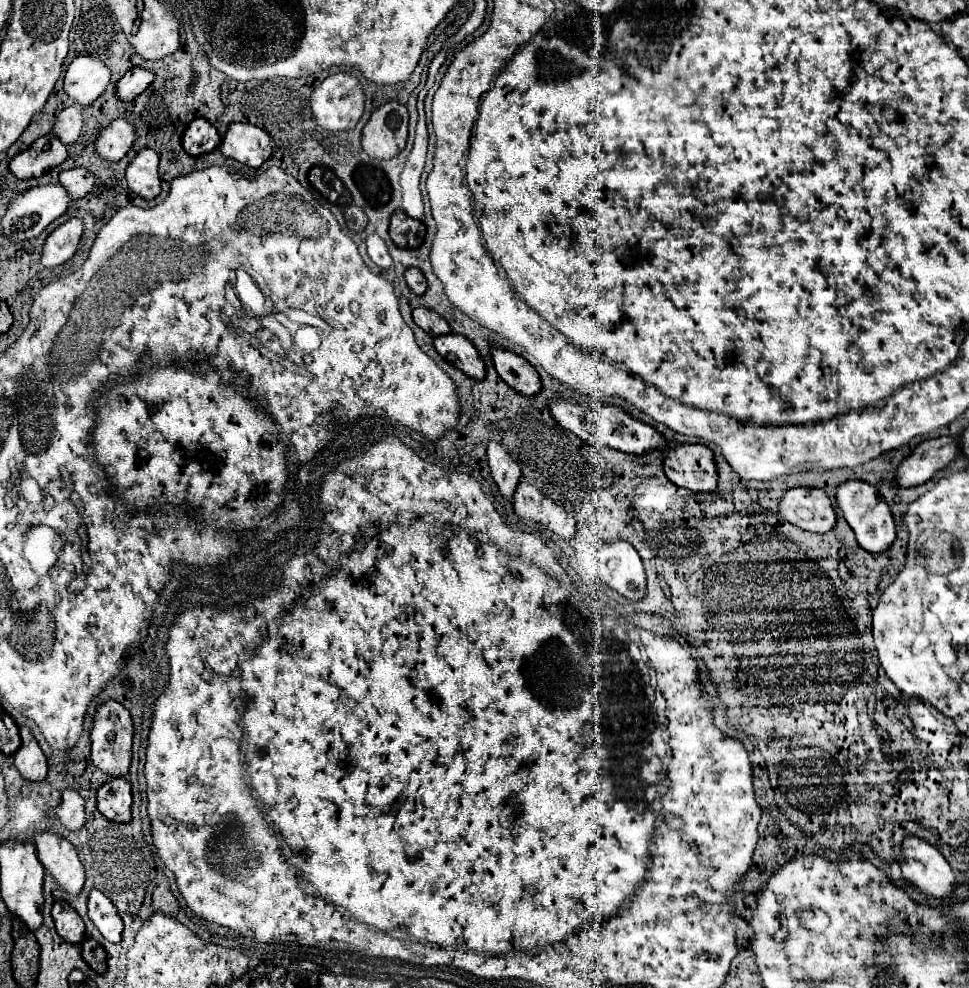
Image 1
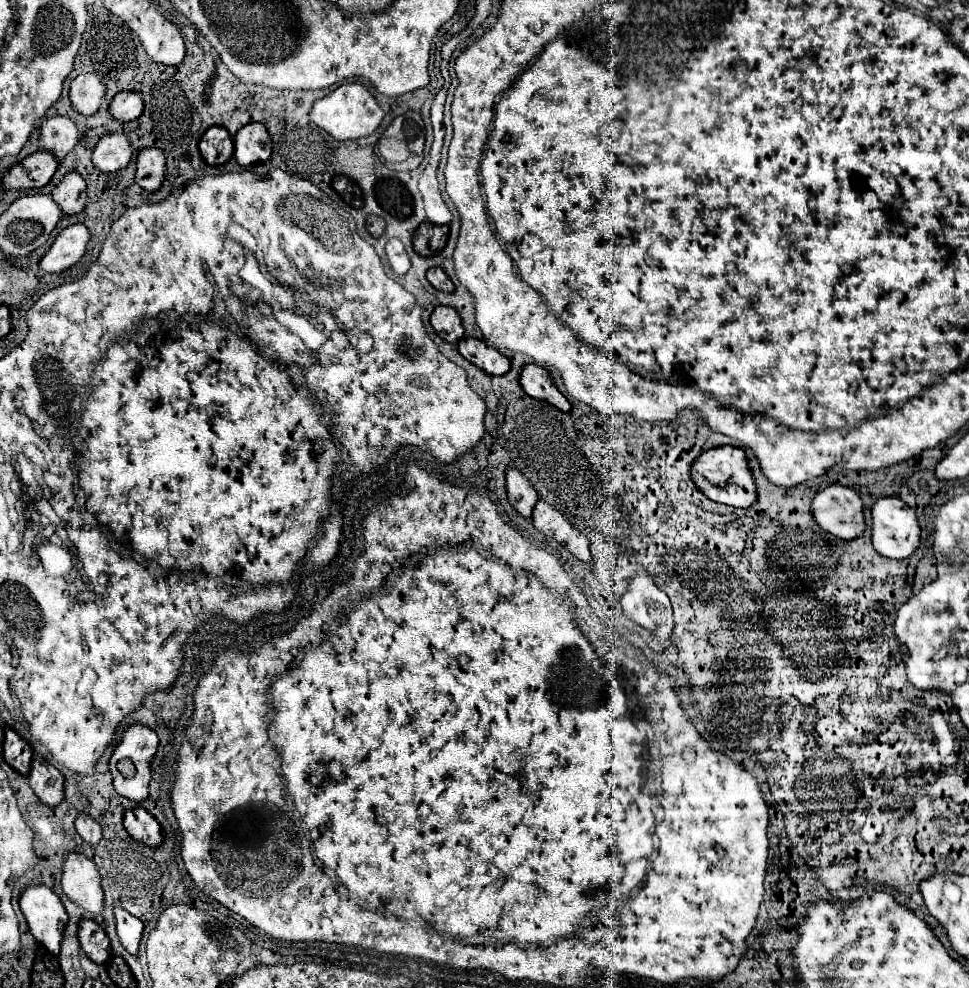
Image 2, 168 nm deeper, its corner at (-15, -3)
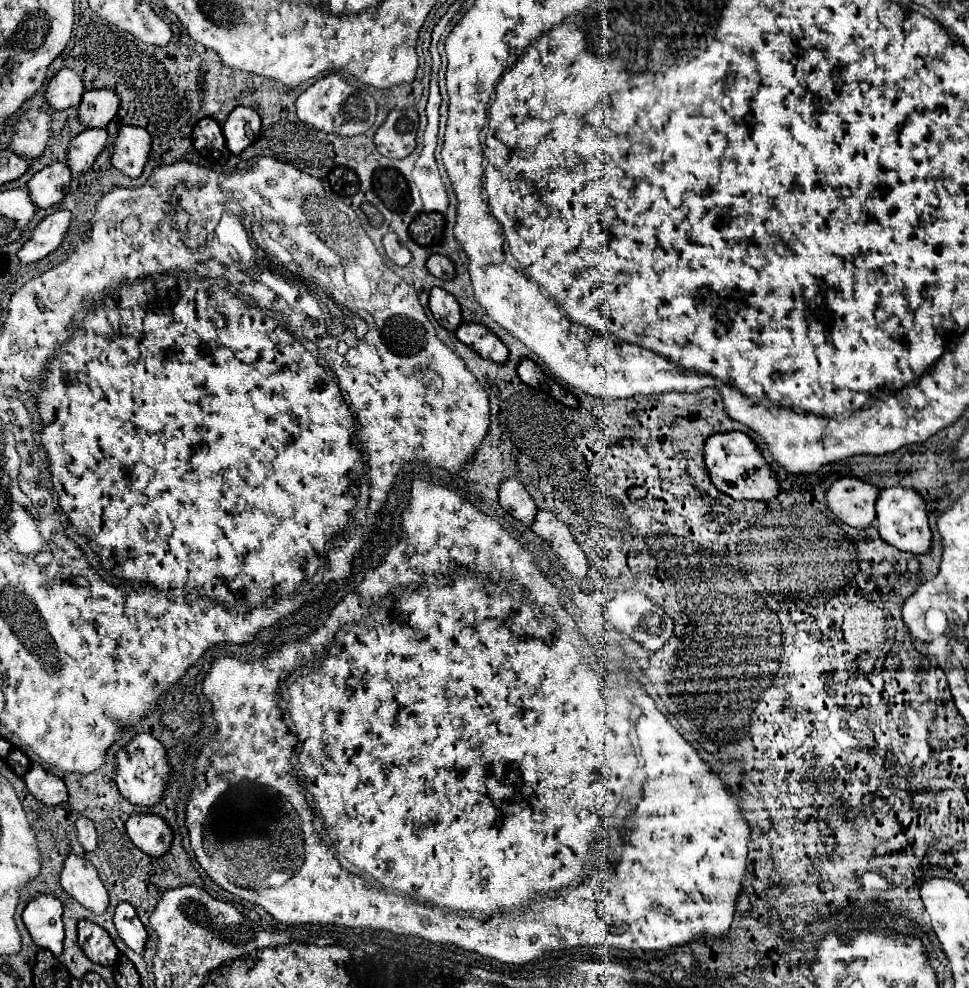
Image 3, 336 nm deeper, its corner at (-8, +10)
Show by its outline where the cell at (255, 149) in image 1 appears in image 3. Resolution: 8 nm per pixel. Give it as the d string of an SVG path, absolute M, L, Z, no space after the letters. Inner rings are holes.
M236 107L228 115L228 119L222 127L222 133L226 137L226 147L234 155L240 155L258 137L258 133L260 133L260 115L250 107Z

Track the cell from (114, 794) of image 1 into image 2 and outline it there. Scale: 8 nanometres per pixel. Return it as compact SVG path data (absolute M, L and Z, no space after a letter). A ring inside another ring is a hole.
M143 808L125 812L125 828L131 838L143 842L149 848L157 848L163 842L163 830L159 822Z

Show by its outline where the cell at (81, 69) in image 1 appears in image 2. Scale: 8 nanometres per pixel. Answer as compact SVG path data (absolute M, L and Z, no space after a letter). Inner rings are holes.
M79 74L71 80L69 100L77 114L91 116L99 110L101 100L105 96L105 86L101 84L97 74Z

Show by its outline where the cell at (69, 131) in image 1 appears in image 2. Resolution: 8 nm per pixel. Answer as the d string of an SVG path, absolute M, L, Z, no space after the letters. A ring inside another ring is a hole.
M53 116L39 126L39 150L63 160L77 144L77 124L65 116Z

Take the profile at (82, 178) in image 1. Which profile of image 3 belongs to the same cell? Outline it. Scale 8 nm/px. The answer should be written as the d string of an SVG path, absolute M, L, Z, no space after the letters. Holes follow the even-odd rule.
M54 163L44 167L28 181L32 203L36 203L38 209L48 209L60 203L70 187L70 179L72 173L66 163Z

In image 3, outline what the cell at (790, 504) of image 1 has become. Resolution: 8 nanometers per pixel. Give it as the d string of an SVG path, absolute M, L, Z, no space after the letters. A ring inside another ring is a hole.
M838 477L826 491L828 509L850 527L868 527L874 517L878 489L856 477Z

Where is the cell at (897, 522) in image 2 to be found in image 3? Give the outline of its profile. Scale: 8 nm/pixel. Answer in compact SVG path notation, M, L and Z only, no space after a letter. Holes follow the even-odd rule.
M906 487L882 489L876 499L876 525L878 525L880 539L900 551L926 553L932 545L932 533L928 527L926 505L924 505L922 497L912 489L906 489Z

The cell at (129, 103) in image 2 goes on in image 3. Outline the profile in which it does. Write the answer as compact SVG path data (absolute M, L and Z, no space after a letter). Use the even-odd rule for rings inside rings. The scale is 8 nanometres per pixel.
M108 89L86 91L80 103L80 121L86 127L106 127L118 113L120 97Z

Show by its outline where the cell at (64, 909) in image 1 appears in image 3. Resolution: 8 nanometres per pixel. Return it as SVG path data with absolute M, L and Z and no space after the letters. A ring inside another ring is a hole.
M92 921L78 923L78 945L86 953L92 963L114 965L118 957L118 949L112 943L108 931Z

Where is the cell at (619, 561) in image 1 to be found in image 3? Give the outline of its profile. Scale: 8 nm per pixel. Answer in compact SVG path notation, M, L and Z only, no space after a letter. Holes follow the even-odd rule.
M644 591L616 593L608 605L608 619L614 623L614 629L650 651L658 651L674 629L672 619Z

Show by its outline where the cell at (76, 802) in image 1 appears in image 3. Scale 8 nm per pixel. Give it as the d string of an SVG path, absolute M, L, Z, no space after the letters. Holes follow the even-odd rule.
M78 817L76 833L78 833L78 841L82 843L82 847L86 851L94 851L96 849L96 829L94 829L94 823L90 819Z

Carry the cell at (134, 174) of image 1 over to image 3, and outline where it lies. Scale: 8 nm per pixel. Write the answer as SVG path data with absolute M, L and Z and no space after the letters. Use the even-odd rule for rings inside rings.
M122 127L116 141L114 141L114 153L112 153L112 165L126 173L128 177L136 179L140 177L152 149L152 137L146 129L140 127Z

